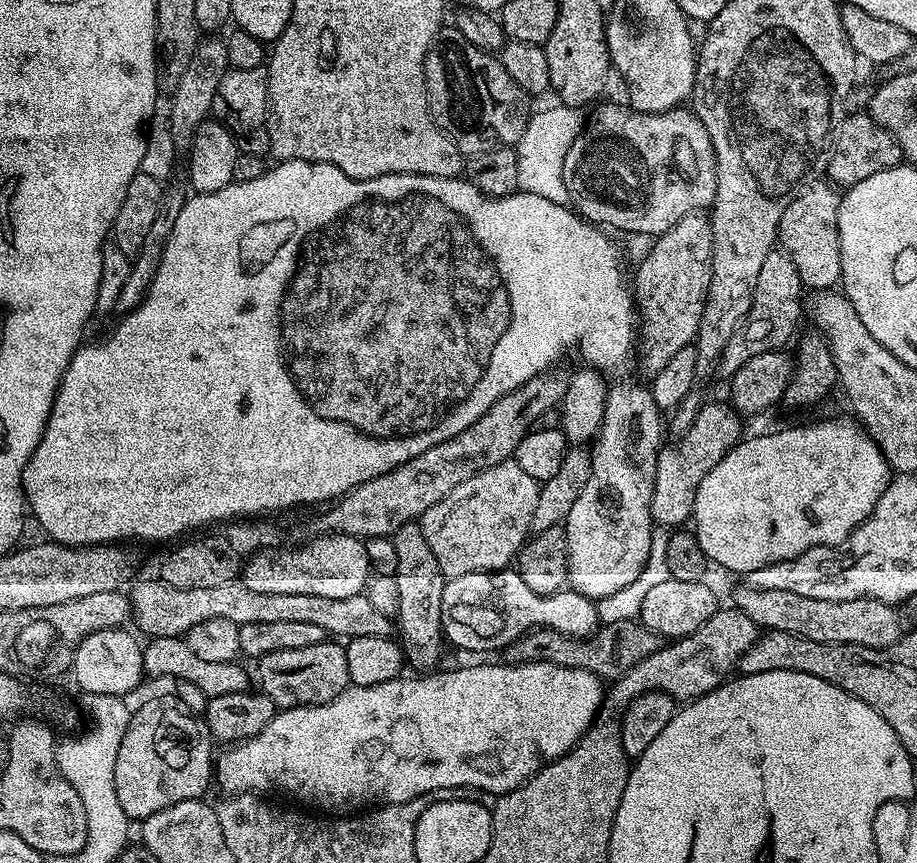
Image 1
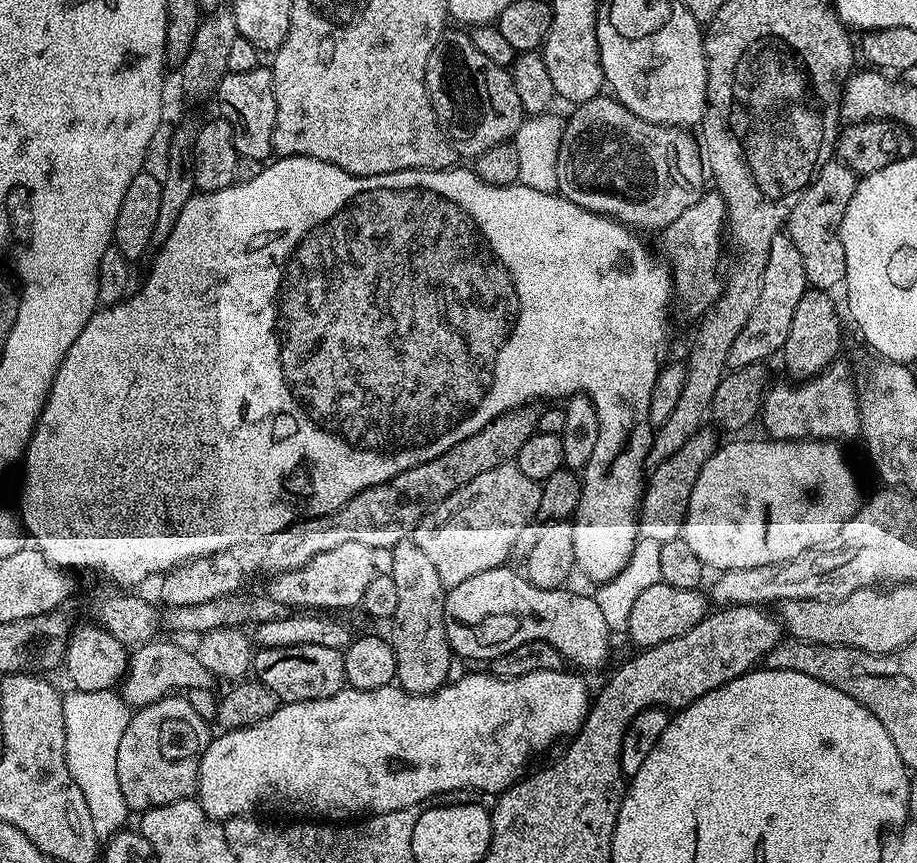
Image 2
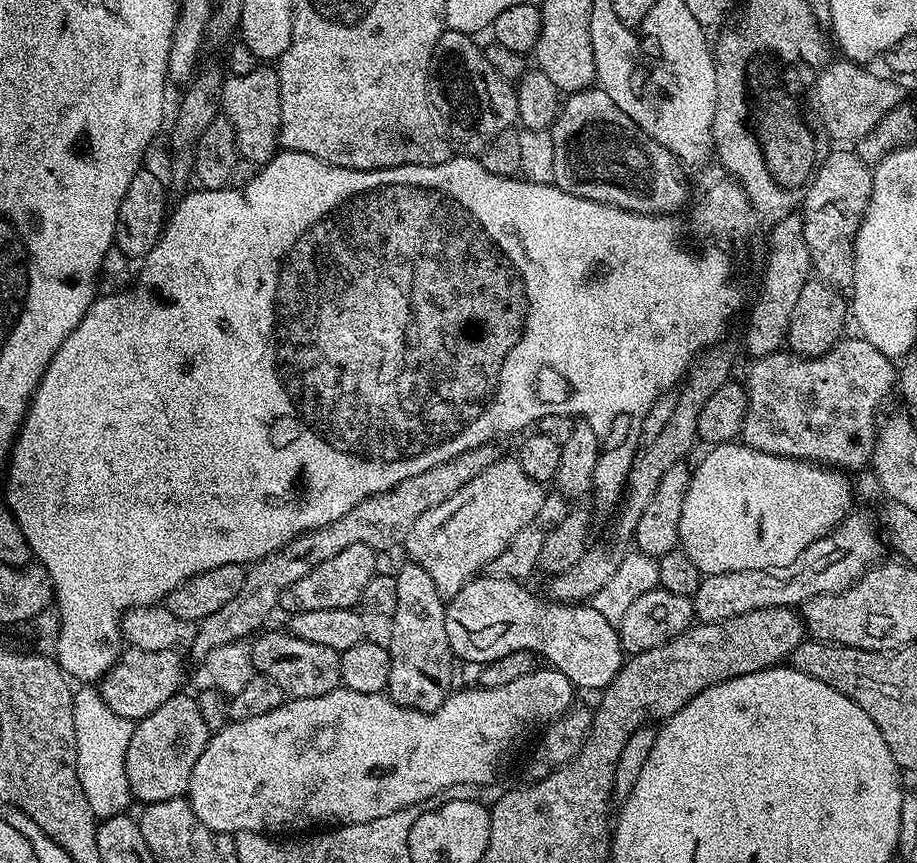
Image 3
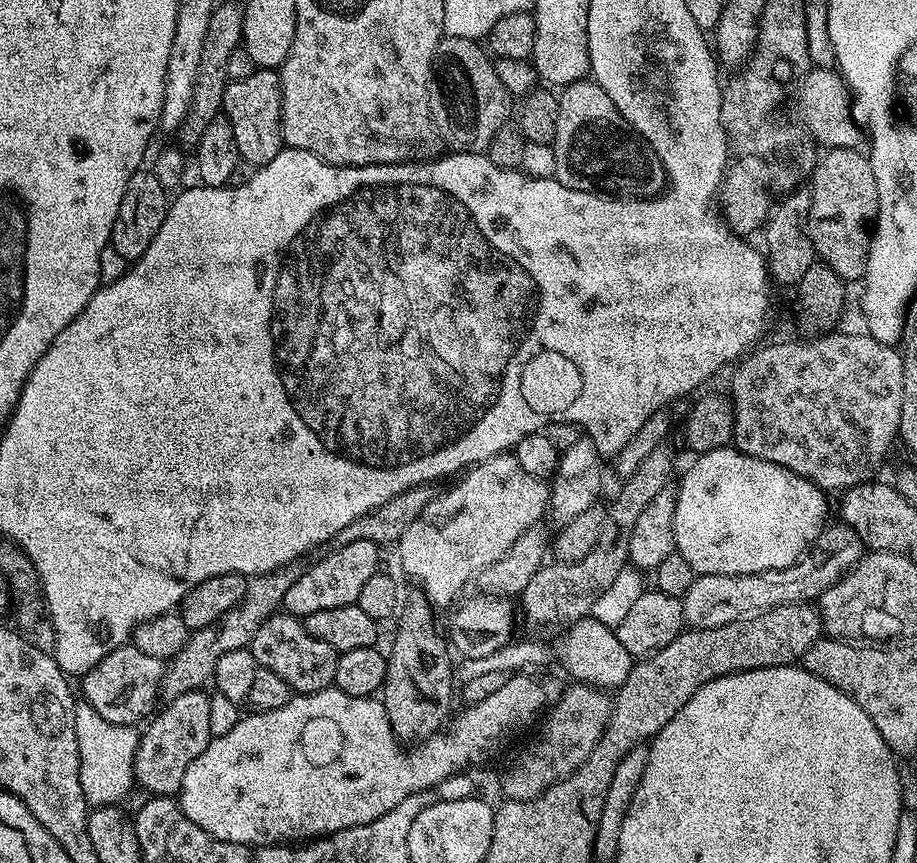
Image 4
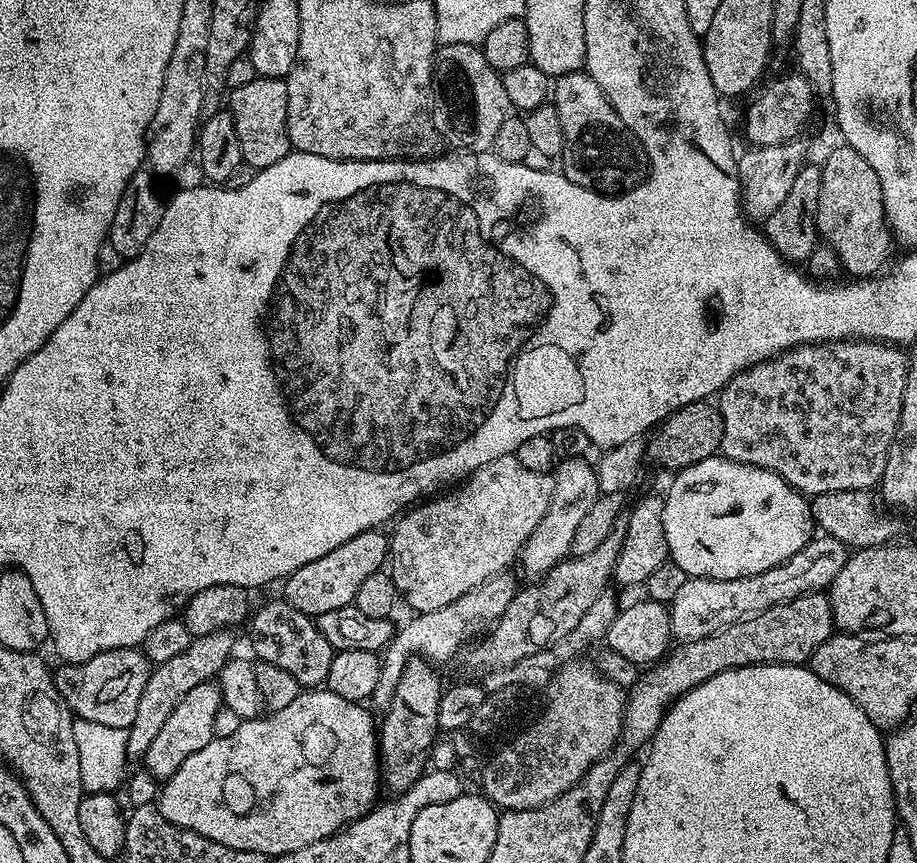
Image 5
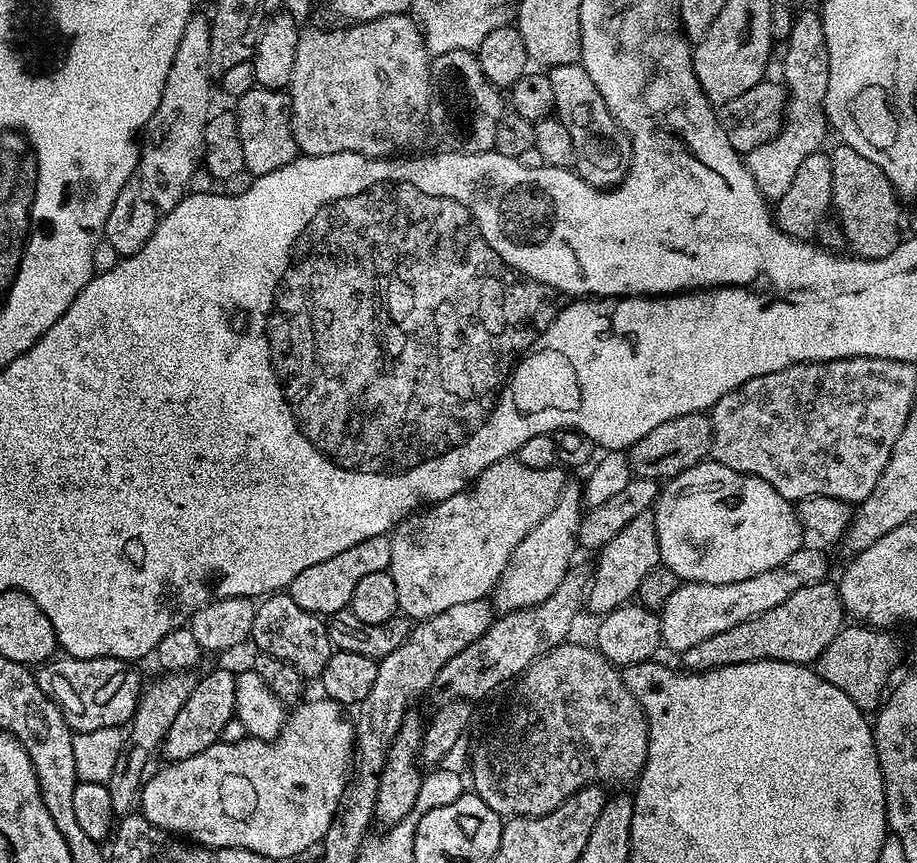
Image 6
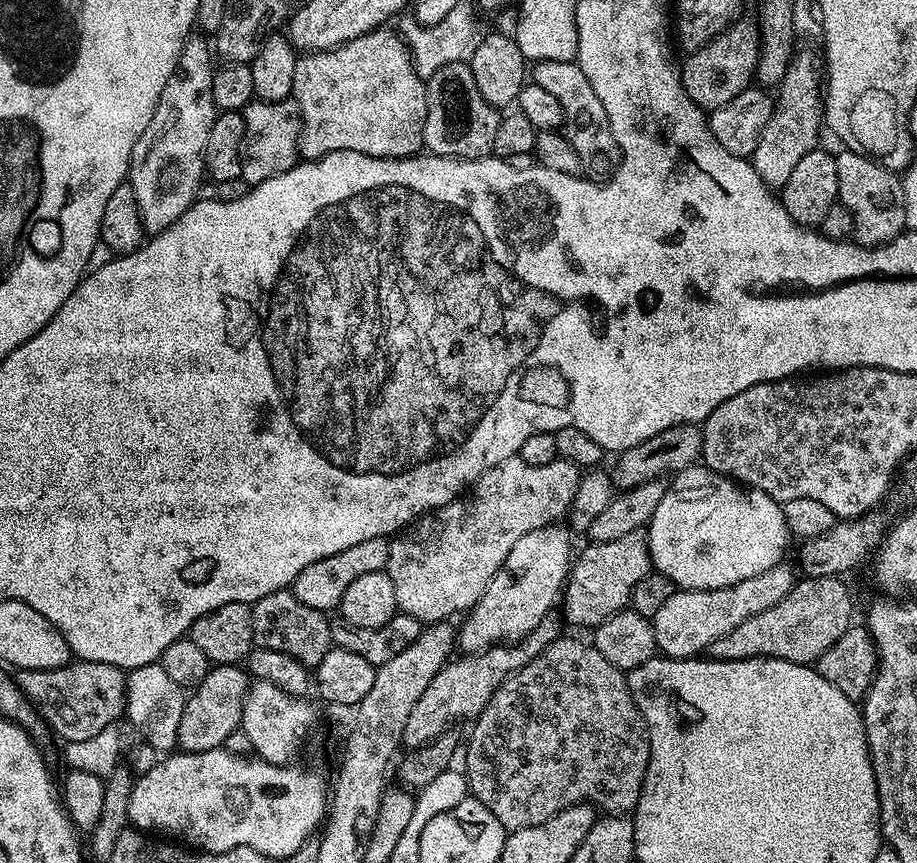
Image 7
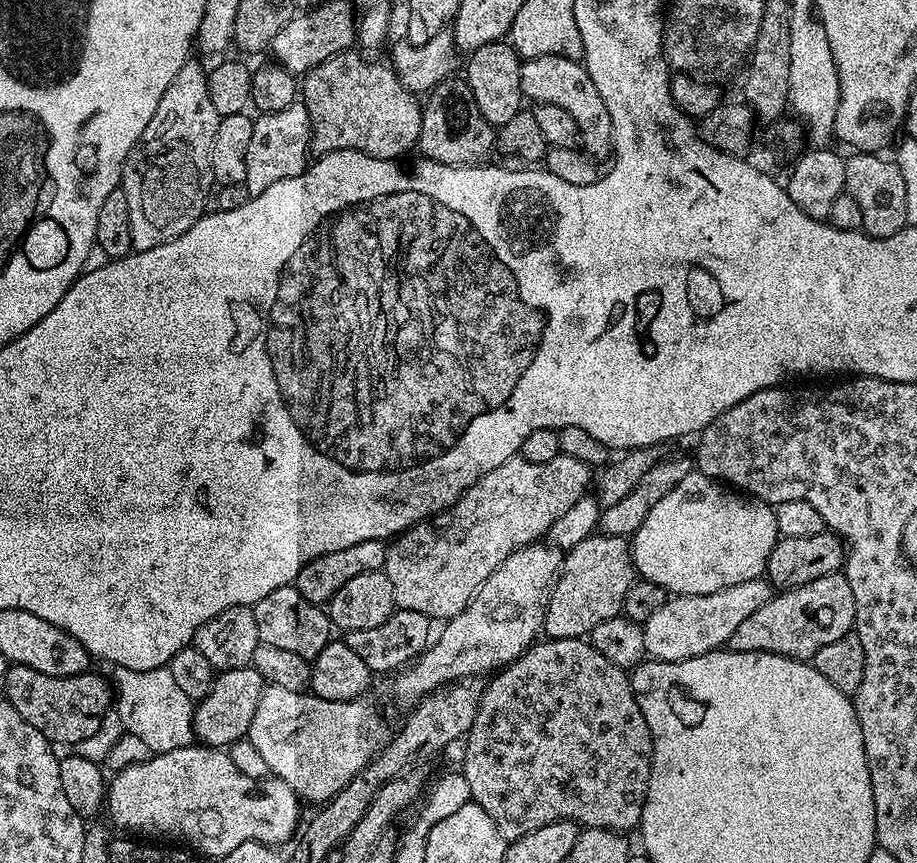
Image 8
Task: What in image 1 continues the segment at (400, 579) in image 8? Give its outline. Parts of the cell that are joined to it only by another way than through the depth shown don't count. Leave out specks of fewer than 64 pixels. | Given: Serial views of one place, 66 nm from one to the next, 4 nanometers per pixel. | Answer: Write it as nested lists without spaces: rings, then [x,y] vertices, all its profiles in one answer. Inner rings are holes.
[[[511,459],[474,474],[474,478],[466,478],[442,502],[430,506],[418,523],[445,578],[507,569],[532,532],[540,486],[541,481],[530,478]]]

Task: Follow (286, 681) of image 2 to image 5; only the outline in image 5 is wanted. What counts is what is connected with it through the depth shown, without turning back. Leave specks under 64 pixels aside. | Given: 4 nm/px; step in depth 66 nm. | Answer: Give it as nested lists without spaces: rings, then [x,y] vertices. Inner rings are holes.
[[[277,598],[269,604],[264,604],[260,609],[253,611],[250,616],[250,625],[252,624],[252,648],[256,651],[254,654],[256,660],[270,662],[270,666],[278,666],[278,670],[286,670],[291,677],[296,678],[300,683],[301,689],[316,690],[327,681],[330,674],[330,662],[334,655],[334,650],[326,638],[322,638],[322,630],[318,630],[313,617],[302,614],[302,610],[294,610],[287,600]]]

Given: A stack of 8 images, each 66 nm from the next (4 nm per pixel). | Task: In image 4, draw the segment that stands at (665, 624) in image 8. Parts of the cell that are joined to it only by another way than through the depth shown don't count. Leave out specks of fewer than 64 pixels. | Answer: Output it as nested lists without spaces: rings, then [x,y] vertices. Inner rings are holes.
[[[825,527],[824,531],[807,552],[790,566],[778,570],[766,570],[758,574],[710,574],[697,575],[690,590],[682,597],[684,622],[689,629],[717,628],[730,626],[730,622],[749,620],[763,612],[769,612],[779,604],[812,602],[825,592],[831,584],[836,584],[862,555],[860,539],[851,528]]]

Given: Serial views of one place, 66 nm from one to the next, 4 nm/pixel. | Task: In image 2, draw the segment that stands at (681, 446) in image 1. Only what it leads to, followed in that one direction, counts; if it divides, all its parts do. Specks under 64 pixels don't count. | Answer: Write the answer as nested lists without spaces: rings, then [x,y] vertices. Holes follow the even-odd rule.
[[[701,430],[682,446],[670,458],[655,465],[646,480],[644,499],[640,502],[640,536],[643,539],[654,539],[660,544],[681,539],[684,530],[684,519],[690,506],[690,493],[694,490],[694,482],[698,482],[698,474],[702,474],[702,466],[718,447],[715,431]]]

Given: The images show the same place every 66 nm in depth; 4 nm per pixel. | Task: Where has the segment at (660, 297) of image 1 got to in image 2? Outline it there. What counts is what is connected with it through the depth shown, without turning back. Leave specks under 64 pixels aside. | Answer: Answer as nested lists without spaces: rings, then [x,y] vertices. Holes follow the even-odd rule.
[[[708,190],[694,206],[682,210],[681,216],[659,233],[660,244],[664,247],[663,259],[672,274],[675,299],[679,303],[681,300],[695,318],[703,317],[720,296],[722,272],[716,267],[720,264],[720,232],[722,236],[725,228],[724,199],[719,192]]]

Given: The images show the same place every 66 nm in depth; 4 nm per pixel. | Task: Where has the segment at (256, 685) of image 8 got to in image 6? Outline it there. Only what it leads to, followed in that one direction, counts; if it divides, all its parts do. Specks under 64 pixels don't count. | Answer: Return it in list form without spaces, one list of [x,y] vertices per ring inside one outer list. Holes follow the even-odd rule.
[[[216,668],[213,672],[201,675],[194,686],[194,694],[186,698],[186,706],[178,710],[178,718],[170,725],[162,745],[162,756],[165,761],[194,758],[194,754],[202,754],[202,750],[220,740],[222,729],[236,715],[234,690],[236,689],[237,673],[227,672],[224,668]]]

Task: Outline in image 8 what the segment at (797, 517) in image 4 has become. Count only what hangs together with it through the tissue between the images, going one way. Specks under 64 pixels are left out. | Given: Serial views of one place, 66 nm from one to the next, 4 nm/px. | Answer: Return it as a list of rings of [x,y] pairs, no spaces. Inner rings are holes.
[[[694,470],[655,504],[654,510],[646,514],[646,522],[631,536],[632,567],[639,579],[662,586],[672,596],[714,594],[714,590],[726,590],[726,586],[738,586],[738,582],[761,579],[777,539],[775,511],[763,500],[729,490],[723,483]]]

